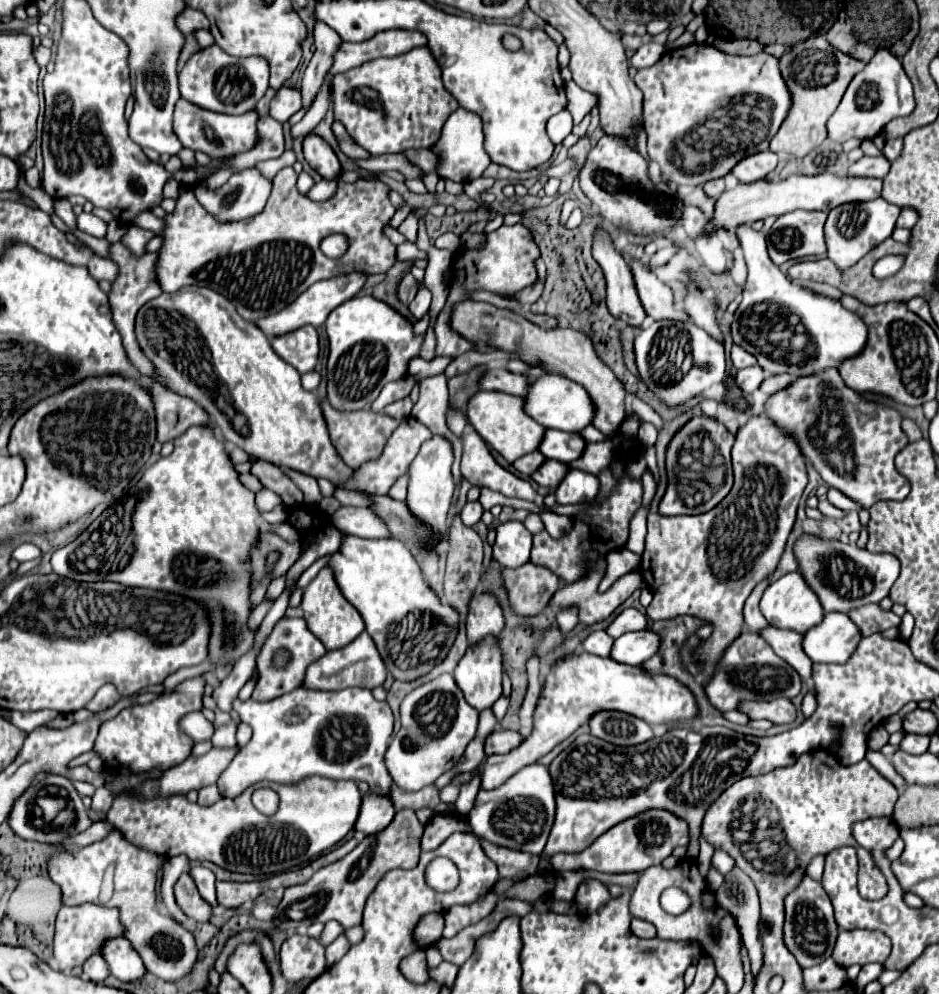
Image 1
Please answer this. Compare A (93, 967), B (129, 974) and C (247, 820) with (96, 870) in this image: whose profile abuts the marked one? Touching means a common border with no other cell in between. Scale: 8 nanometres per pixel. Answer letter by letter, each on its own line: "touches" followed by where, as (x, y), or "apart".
A: apart
B: touches (137, 952)
C: touches (138, 845)

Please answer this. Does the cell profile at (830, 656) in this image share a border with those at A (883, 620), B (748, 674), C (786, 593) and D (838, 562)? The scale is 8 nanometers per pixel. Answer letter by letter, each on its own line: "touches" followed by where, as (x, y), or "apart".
A: touches (855, 624)
B: apart
C: touches (815, 624)
D: touches (836, 611)

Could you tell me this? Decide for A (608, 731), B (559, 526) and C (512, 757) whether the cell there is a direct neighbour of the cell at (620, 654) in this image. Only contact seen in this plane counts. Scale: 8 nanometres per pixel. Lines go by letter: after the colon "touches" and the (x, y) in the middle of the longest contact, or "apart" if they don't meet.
A: apart
B: apart
C: touches (623, 663)

